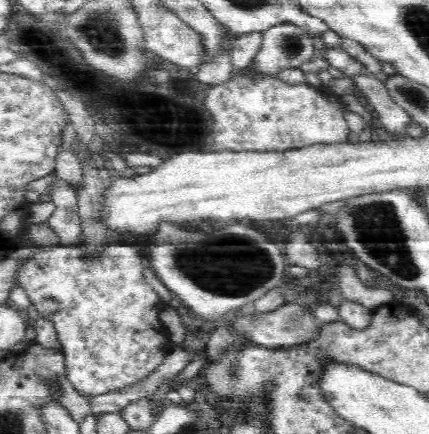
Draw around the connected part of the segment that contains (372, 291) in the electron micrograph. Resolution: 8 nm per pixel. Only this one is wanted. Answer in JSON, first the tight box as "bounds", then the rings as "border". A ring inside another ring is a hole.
{"bounds":[340,268,395,310],"border":[[[340,268],[340,298],[343,301],[356,302],[370,310],[378,310],[388,305],[394,305],[395,297],[387,287],[368,286],[360,282],[354,268]]]}

